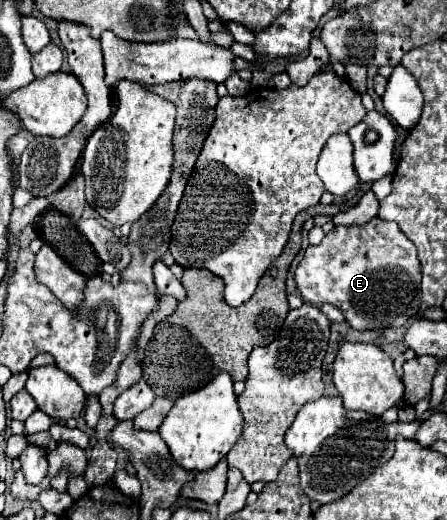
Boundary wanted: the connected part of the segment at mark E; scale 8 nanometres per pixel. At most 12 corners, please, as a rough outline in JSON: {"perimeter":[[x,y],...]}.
{"perimeter":[[395,222],[335,226],[295,268],[303,302],[355,330],[421,308],[417,248]]}

